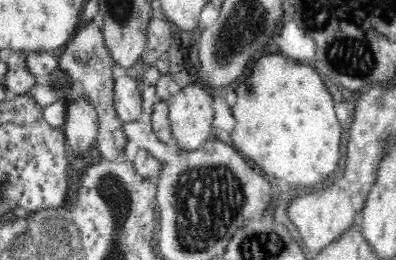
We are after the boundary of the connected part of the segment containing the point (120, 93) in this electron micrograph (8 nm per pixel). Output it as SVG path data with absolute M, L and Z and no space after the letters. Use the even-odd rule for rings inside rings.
M118 72L115 77L115 109L123 124L137 121L142 116L141 79L137 74Z

